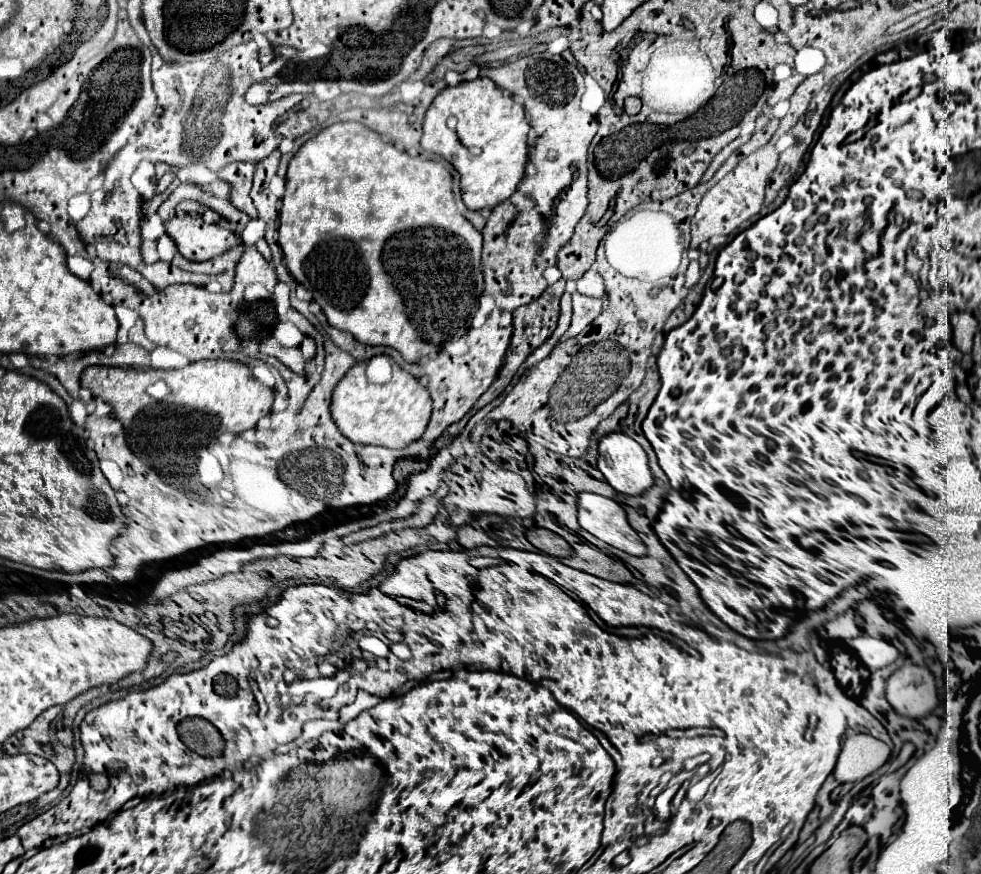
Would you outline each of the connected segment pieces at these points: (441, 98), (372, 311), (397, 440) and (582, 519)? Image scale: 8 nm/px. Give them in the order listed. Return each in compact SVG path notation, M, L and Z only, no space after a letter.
M478 77L440 91L424 117L422 147L456 167L462 177L460 189L466 207L480 211L496 207L516 191L528 163L528 131L522 105L504 95L492 79Z
M346 121L334 123L320 131L314 139L310 139L290 161L286 175L286 193L280 209L280 237L278 243L284 251L284 263L294 279L314 293L314 301L320 303L322 311L328 317L328 323L336 329L352 333L364 345L386 345L394 347L408 363L418 363L422 357L438 351L444 343L454 337L460 337L468 331L472 315L478 311L480 295L484 289L482 275L482 233L474 229L474 225L458 211L452 193L452 175L440 161L412 157L406 151L398 151L394 145L382 141L382 137L368 129L362 123Z
M358 363L352 373L344 375L344 379L336 385L332 395L332 417L352 443L360 445L382 445L390 449L404 449L410 443L418 441L430 421L432 415L432 397L430 391L420 385L416 377L406 373L392 363L392 379L384 385L374 385L366 379L366 363Z
M580 493L578 523L584 531L592 533L600 541L628 555L636 555L636 557L646 555L646 545L640 541L636 531L628 525L624 509L608 497L594 493Z

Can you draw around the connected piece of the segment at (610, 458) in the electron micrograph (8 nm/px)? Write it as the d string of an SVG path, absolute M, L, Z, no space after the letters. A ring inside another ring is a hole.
M610 433L602 437L598 451L598 469L614 491L642 495L654 483L646 453L628 435Z

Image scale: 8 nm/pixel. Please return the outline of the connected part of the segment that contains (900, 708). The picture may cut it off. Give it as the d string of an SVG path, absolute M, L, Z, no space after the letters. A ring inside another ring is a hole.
M906 663L886 681L886 699L900 715L926 717L938 705L936 679L926 667Z

